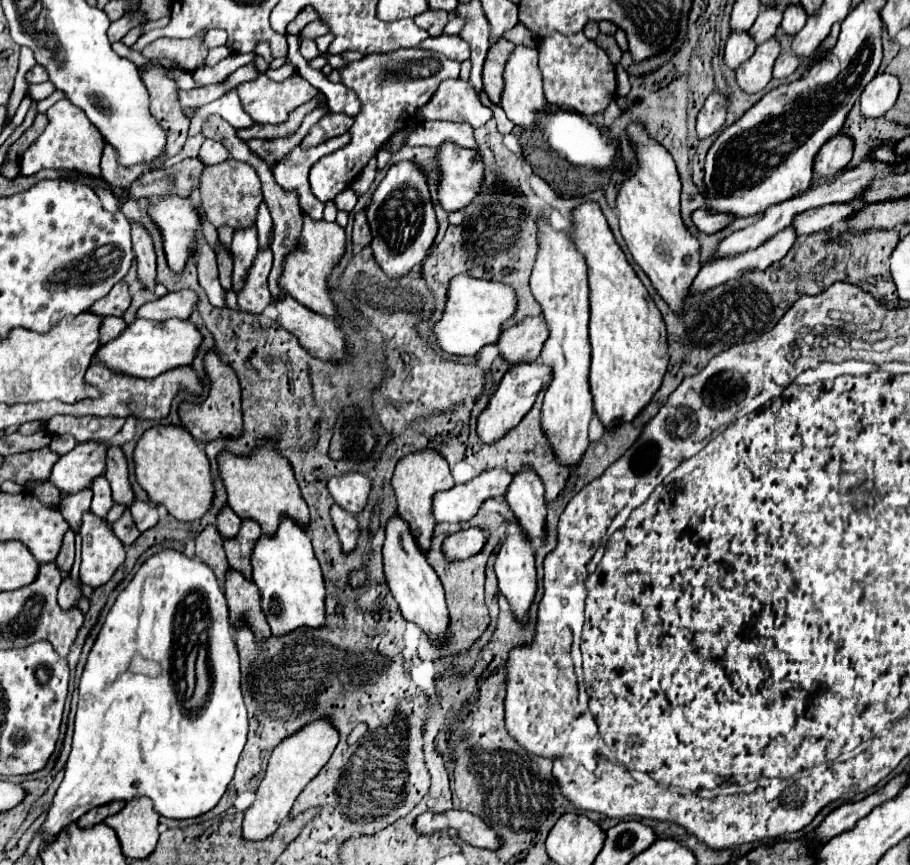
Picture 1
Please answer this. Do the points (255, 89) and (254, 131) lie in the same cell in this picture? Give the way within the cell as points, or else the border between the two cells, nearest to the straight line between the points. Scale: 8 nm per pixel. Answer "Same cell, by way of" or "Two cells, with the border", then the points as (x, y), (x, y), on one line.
Two cells, with the border (255, 123), (261, 125), (280, 125), (288, 120), (290, 113), (294, 112), (294, 110), (296, 110), (298, 107), (309, 102), (315, 96), (320, 94)

